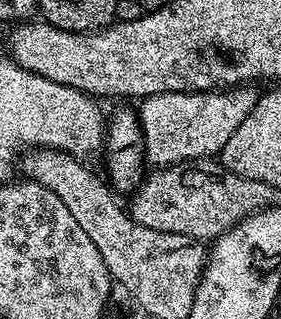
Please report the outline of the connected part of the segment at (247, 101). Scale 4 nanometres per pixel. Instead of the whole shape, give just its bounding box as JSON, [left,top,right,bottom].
[137,86,260,166]

